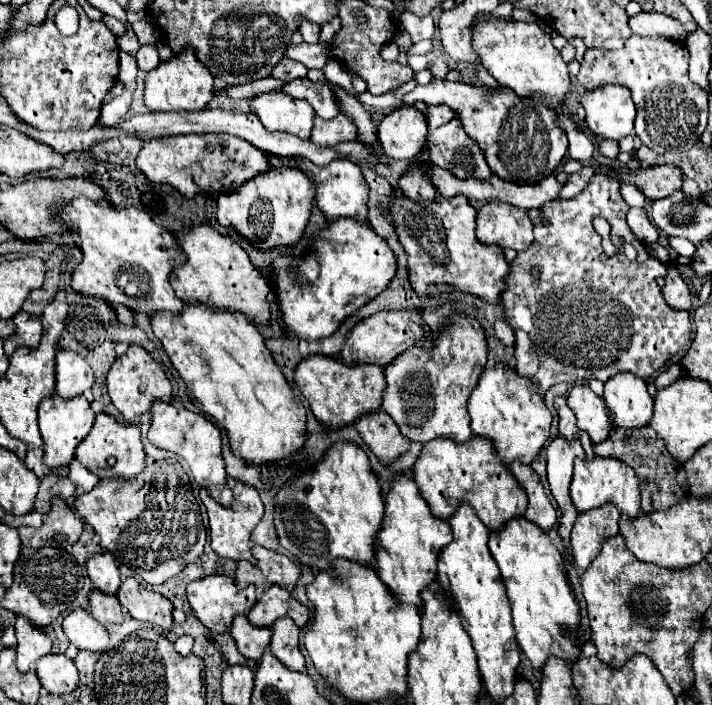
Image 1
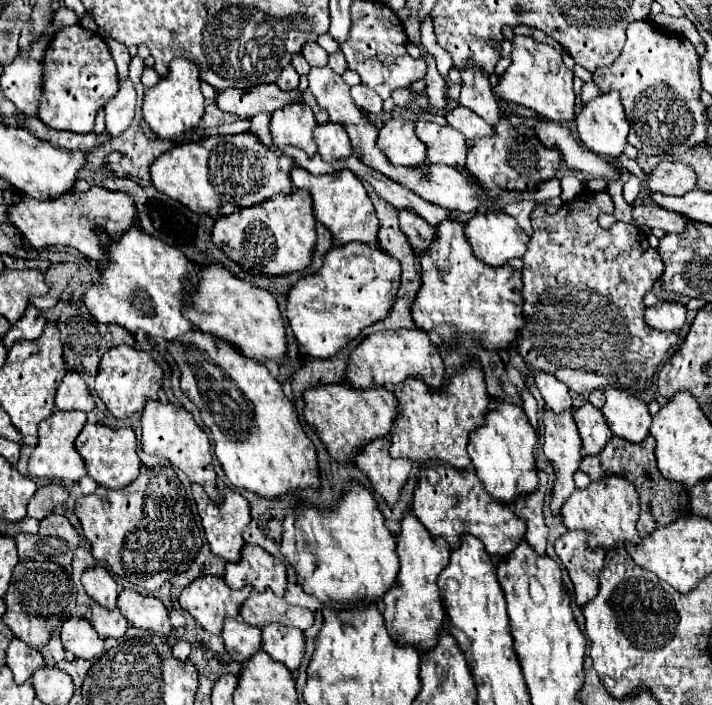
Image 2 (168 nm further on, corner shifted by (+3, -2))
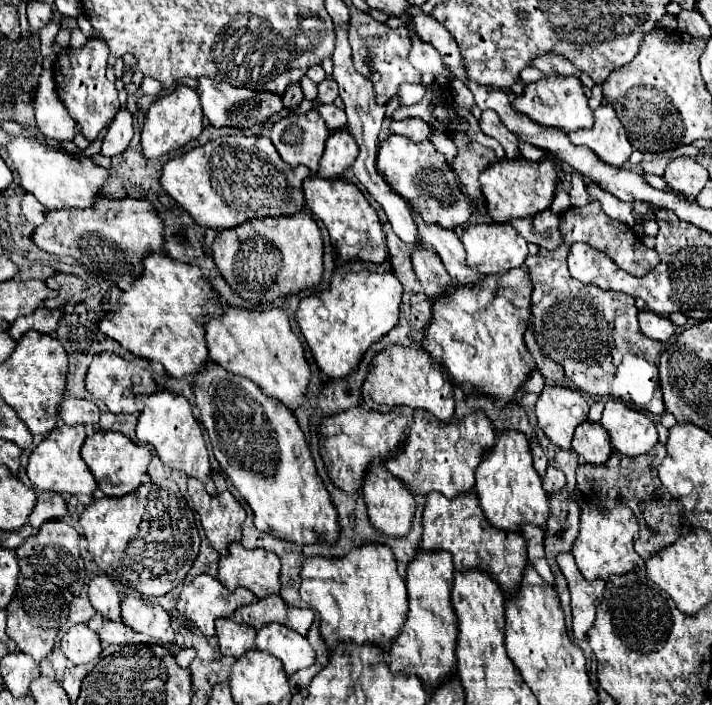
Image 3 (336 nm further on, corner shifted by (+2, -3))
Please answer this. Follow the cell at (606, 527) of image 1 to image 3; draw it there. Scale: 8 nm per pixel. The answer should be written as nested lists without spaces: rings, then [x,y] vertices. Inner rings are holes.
[[[558,553],[556,557],[560,571],[564,573],[572,597],[572,631],[576,639],[584,639],[588,629],[594,625],[596,619],[596,605],[604,597],[604,583],[602,581],[584,581],[578,573],[574,557],[570,553]]]

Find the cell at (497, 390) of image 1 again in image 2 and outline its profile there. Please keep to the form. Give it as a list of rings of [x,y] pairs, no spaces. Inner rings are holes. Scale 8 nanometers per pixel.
[[[507,400],[495,402],[497,406],[493,410],[487,410],[485,414],[485,422],[469,434],[467,452],[485,490],[497,500],[511,504],[517,496],[533,492],[537,488],[535,448],[539,436],[519,404],[511,404]]]

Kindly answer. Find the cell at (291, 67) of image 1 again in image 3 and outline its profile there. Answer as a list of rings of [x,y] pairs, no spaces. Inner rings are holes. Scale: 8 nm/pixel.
[[[290,85],[286,89],[286,93],[282,95],[282,103],[286,109],[296,109],[302,103],[302,99],[304,99],[304,93],[302,93],[300,85]]]

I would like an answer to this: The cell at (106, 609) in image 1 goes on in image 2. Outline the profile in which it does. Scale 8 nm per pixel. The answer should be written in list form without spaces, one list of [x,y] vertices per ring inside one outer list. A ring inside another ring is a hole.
[[[93,604],[91,610],[93,610],[91,624],[93,624],[93,628],[97,630],[97,634],[101,638],[125,638],[129,624],[127,624],[125,616],[121,616],[121,612],[117,608],[115,610],[105,610],[103,606]]]

